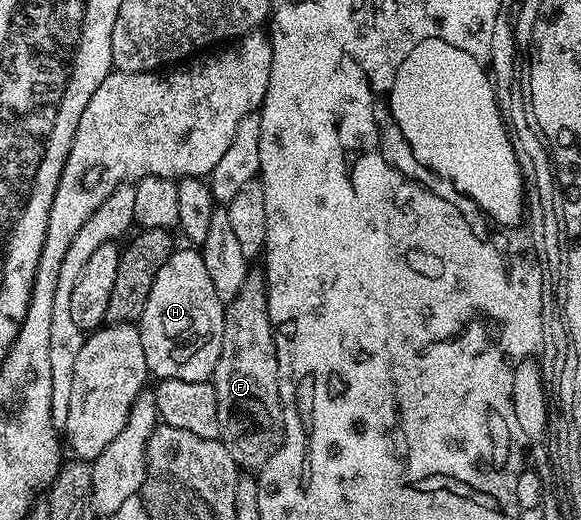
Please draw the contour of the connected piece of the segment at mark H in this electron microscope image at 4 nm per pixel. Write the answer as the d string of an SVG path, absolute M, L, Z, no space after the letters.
M195 248L172 250L169 260L161 264L153 288L149 288L149 300L145 312L139 317L138 328L141 336L141 348L145 348L147 369L156 379L197 380L206 382L214 375L217 360L221 356L223 343L223 311L225 304L220 301L213 284L209 281L209 272L205 269L202 253Z

